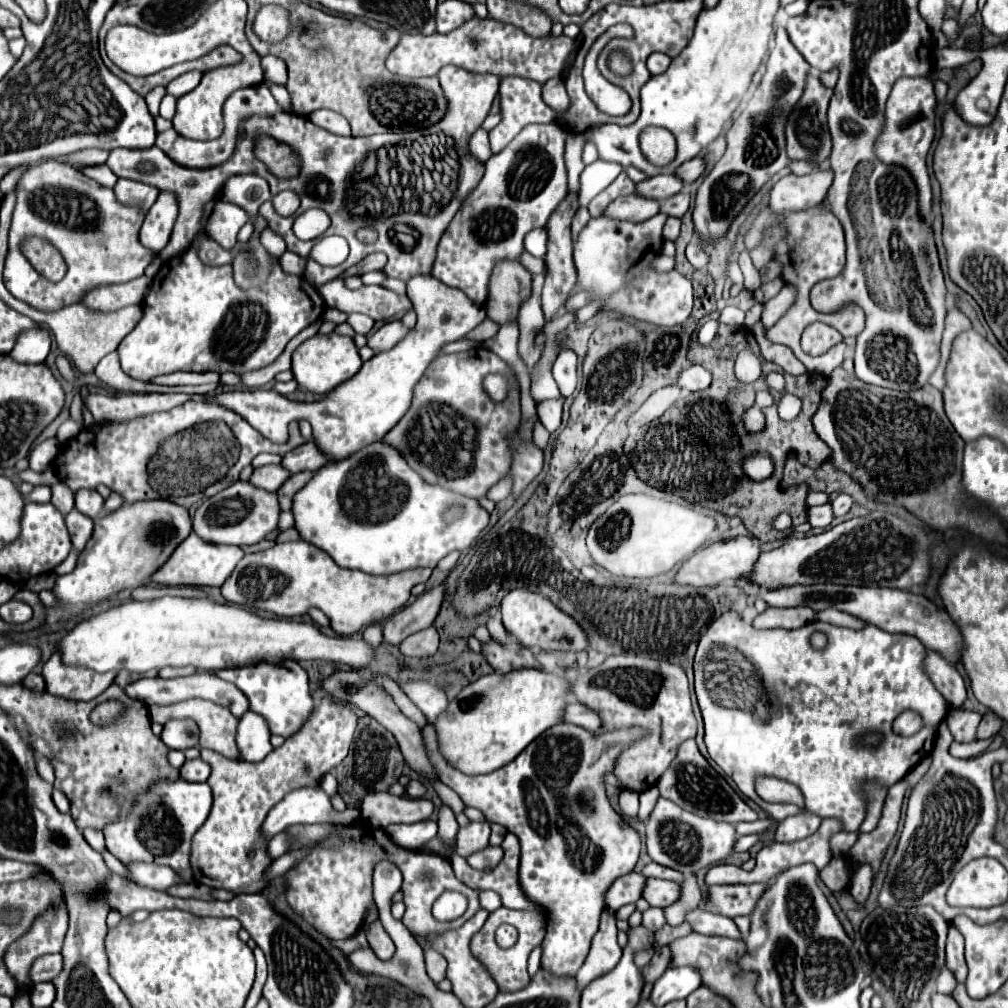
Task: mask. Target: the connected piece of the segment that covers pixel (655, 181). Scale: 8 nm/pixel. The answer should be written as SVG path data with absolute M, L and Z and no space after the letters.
M655 175L637 185L639 195L645 195L645 197L651 197L657 201L667 199L667 197L679 193L681 189L683 189L683 181L677 175Z

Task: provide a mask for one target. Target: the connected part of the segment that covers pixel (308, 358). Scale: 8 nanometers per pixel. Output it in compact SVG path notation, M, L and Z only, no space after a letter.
M329 333L329 335L315 335L315 337L307 339L305 343L301 343L293 353L291 371L295 375L295 381L303 389L317 393L317 395L327 395L337 385L351 379L361 369L361 365L363 365L363 361L359 357L359 351L357 351L353 339L337 335L337 333Z

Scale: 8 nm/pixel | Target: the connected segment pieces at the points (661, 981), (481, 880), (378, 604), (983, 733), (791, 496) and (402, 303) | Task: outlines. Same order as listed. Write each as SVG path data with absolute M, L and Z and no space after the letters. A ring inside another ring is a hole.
M669 967L657 981L651 991L651 1001L655 1005L665 1005L675 999L685 999L701 987L701 975L695 967Z
M513 833L505 835L505 841L501 843L505 857L501 859L501 863L495 867L493 873L483 873L483 871L475 871L473 867L467 865L467 861L461 855L453 855L451 857L451 865L453 871L457 875L459 881L463 881L465 885L473 887L473 889L493 889L501 895L503 907L509 909L525 909L525 911L537 911L543 915L543 909L533 903L523 889L519 887L519 839Z
M299 539L245 555L227 583L223 583L221 593L229 603L271 611L279 617L303 615L309 607L317 607L329 617L337 635L353 635L361 627L385 621L401 609L411 597L411 589L429 577L431 569L409 569L385 577L343 569L323 549Z
M987 713L985 717L983 717L983 721L979 723L979 727L977 727L977 735L975 735L975 739L989 739L991 735L995 735L999 729L1001 729L1001 719L999 717L995 717L995 713Z
M723 323L719 325L719 333L711 341L711 345L703 347L695 339L695 345L689 347L689 359L693 363L701 363L713 373L711 387L707 387L705 391L689 393L683 401L675 403L663 417L641 427L625 441L625 453L629 455L637 475L649 485L663 491L667 487L671 493L687 501L699 503L707 509L717 509L725 515L737 515L743 519L747 531L753 537L757 537L761 543L771 543L777 539L785 539L793 533L791 529L783 533L773 531L773 519L777 513L789 511L793 517L793 527L807 521L809 485L793 485L791 489L781 487L787 457L795 453L797 459L811 469L819 469L831 457L831 447L827 447L827 443L815 433L811 423L821 403L821 391L827 385L827 377L813 373L805 373L799 377L785 375L785 391L797 395L803 401L801 413L793 421L783 421L775 413L777 405L765 407L765 429L761 433L749 433L743 425L743 413L753 407L755 393L767 387L767 383L763 381L765 375L771 371L779 371L779 367L775 367L773 363L763 363L763 377L751 385L741 385L733 375L733 357L717 357L723 345L731 345L733 353L741 351L743 347L757 347L755 339L745 327L733 327ZM755 453L769 455L775 465L773 475L765 481L747 479L741 467L743 459Z
M335 279L317 291L325 299L327 307L335 307L343 313L365 313L375 321L391 319L395 313L407 313L413 309L407 295L397 295L383 287L361 287L351 291L345 287L343 279Z

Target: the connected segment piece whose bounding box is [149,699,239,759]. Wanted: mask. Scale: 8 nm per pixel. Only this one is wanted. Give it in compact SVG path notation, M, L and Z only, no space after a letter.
M187 699L187 701L179 701L179 703L173 703L173 705L149 705L149 715L155 723L167 723L169 719L183 719L183 717L191 717L199 723L201 727L201 739L199 739L199 745L201 747L207 747L207 749L213 749L229 759L237 759L239 757L239 751L237 751L237 745L235 745L235 729L237 729L237 723L239 719L235 715L231 715L231 711L223 705L217 705L217 703L211 703L207 699Z

